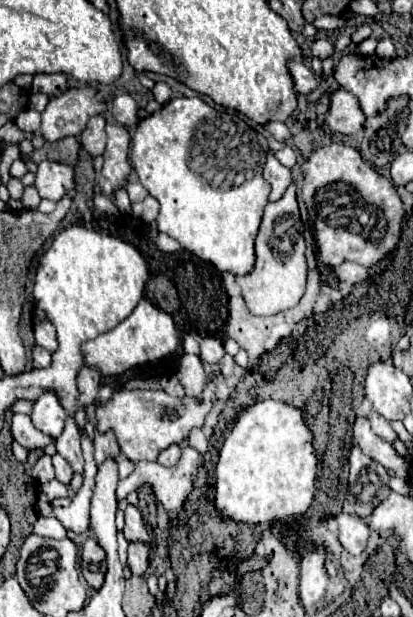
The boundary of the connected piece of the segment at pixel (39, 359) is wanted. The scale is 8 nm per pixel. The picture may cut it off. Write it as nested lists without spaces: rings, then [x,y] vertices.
[[[36,346],[34,350],[32,350],[32,364],[34,364],[34,368],[46,368],[46,366],[50,366],[50,352],[48,350],[44,350],[44,348],[40,348],[40,346]]]

